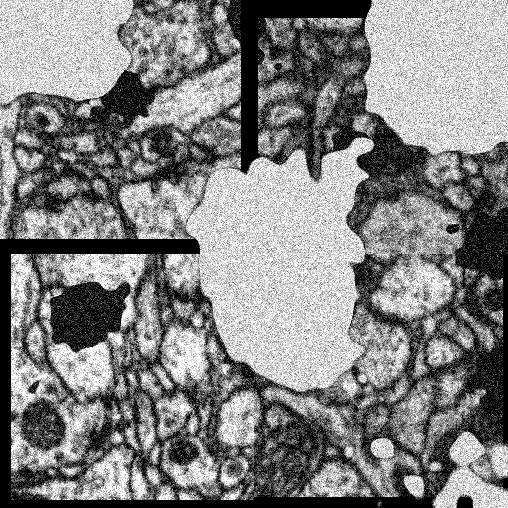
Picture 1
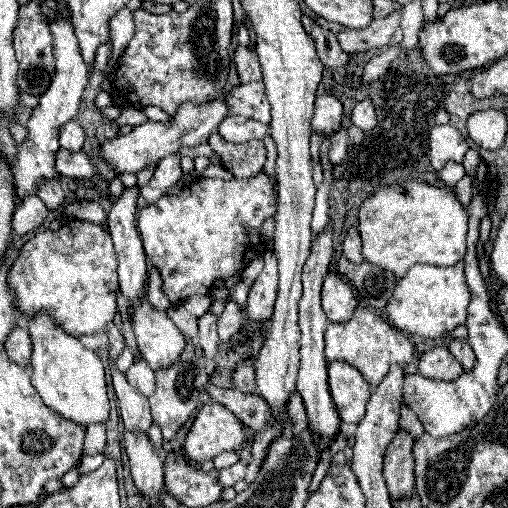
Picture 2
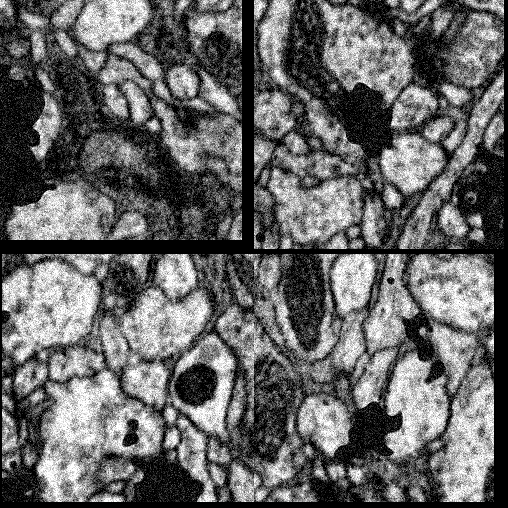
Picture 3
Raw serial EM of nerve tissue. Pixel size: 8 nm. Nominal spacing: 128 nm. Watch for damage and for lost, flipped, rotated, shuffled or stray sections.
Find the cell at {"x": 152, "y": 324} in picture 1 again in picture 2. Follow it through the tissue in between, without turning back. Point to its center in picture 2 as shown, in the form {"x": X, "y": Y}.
{"x": 121, "y": 220}

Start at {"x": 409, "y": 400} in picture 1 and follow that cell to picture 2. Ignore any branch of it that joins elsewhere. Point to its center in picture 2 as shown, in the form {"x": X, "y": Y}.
{"x": 397, "y": 459}

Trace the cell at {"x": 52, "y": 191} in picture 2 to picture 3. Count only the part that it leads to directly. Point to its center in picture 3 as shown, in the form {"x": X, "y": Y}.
{"x": 454, "y": 225}

